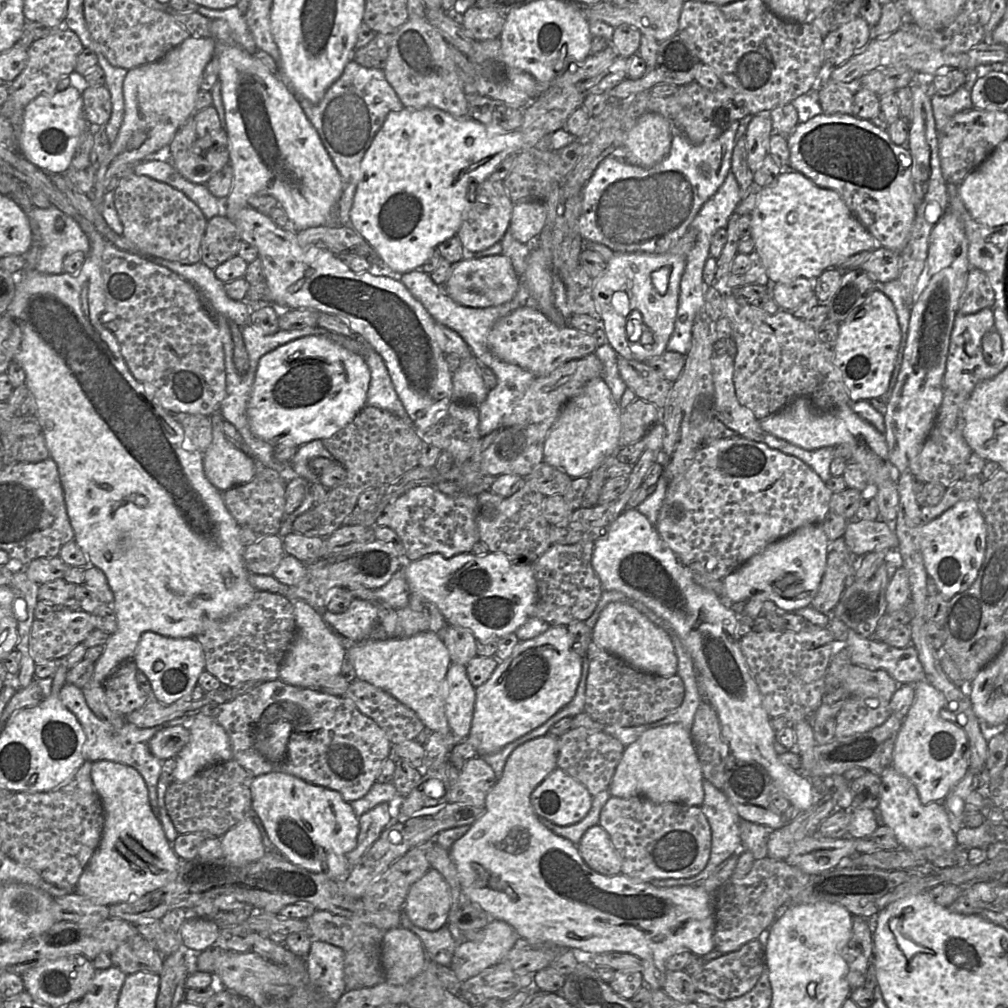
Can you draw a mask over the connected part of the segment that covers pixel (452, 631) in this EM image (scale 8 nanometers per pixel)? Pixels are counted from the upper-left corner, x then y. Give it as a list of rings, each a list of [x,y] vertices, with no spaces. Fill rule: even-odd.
[[[447,624],[437,635],[445,644],[452,663],[466,666],[477,656],[477,640],[468,629]]]

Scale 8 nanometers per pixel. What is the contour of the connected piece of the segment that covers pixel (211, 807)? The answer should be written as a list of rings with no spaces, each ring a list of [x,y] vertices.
[[[234,759],[209,765],[185,782],[173,782],[165,795],[165,806],[182,835],[202,832],[222,837],[245,816],[252,815],[250,786],[254,776]]]

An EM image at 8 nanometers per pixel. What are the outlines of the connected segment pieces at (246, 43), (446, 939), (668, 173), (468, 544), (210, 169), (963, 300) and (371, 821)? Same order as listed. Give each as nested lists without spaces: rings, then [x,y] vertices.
[[[236,5],[223,9],[223,11],[212,11],[207,7],[199,6],[198,12],[211,20],[216,18],[225,20],[229,26],[231,43],[242,47],[249,53],[255,53],[258,50],[244,14]]]
[[[401,911],[400,927],[412,931],[422,940],[427,958],[437,964],[450,967],[458,943],[447,926],[444,925],[436,931],[427,931],[415,926],[405,912]]]
[[[738,122],[716,139],[695,145],[682,133],[675,133],[668,155],[651,167],[630,164],[619,156],[608,155],[597,166],[581,191],[582,208],[578,219],[579,233],[585,242],[597,242],[610,248],[614,253],[644,252],[663,254],[668,252],[686,233],[688,227],[697,231],[694,247],[686,257],[685,269],[681,277],[679,304],[674,331],[666,350],[687,355],[691,348],[692,328],[695,318],[705,312],[706,285],[703,281],[703,268],[710,256],[710,243],[714,233],[725,228],[730,216],[740,202],[740,189],[735,176],[730,171],[731,157],[735,146]]]
[[[417,486],[389,504],[377,518],[375,526],[392,529],[402,541],[405,560],[411,562],[429,554],[450,558],[471,552],[474,544],[479,541],[477,516],[476,495],[447,495],[433,486]]]
[[[222,128],[197,138],[190,148],[177,153],[170,161],[187,180],[195,184],[206,184],[230,161],[227,131]]]
[[[971,268],[959,300],[958,311],[962,314],[974,314],[985,307],[992,308],[994,303],[994,289],[988,276],[978,268]]]
[[[389,803],[378,804],[359,817],[357,844],[346,856],[350,869],[380,837],[391,821],[391,806]]]

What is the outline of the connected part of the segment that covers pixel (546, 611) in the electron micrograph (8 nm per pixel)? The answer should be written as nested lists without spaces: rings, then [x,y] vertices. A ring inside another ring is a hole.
[[[578,542],[563,545],[552,544],[532,564],[537,583],[537,599],[534,616],[550,626],[569,625],[572,621],[584,621],[592,616],[603,592],[601,582],[592,567],[594,542]]]

